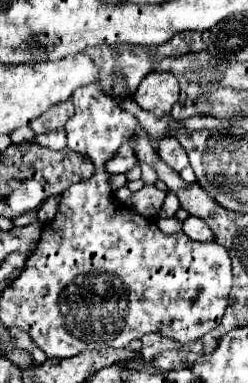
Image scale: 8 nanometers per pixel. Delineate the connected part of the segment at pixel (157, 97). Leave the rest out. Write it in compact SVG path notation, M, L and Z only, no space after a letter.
M147 74L137 90L133 100L147 112L153 112L157 118L171 112L173 104L179 98L179 82L173 74Z

